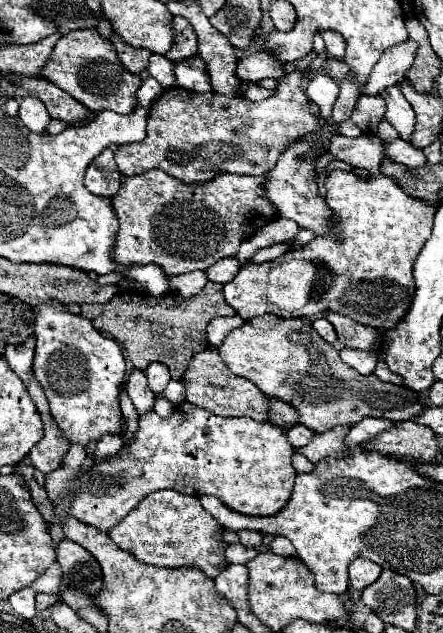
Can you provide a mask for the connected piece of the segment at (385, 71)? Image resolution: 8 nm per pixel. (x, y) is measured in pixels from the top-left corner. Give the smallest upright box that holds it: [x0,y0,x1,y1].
[364,39,418,95]

